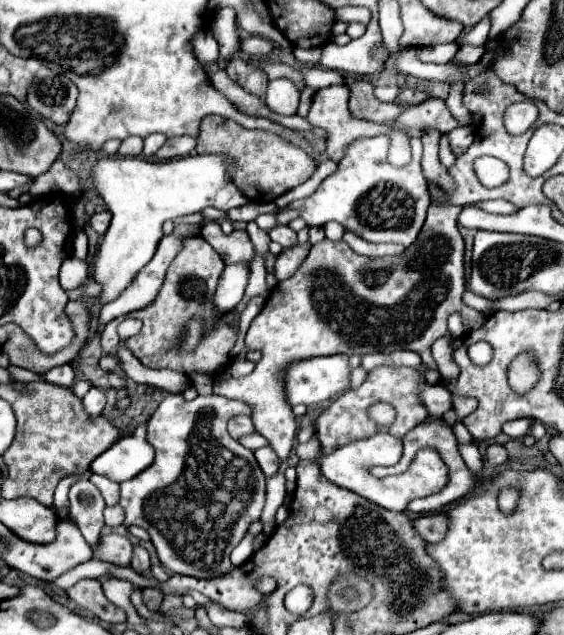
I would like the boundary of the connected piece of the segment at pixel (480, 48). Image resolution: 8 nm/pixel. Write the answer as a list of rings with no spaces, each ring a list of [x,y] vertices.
[[[460,45],[456,57],[452,59],[454,65],[472,65],[472,63],[478,63],[484,55],[486,47],[484,45]]]

